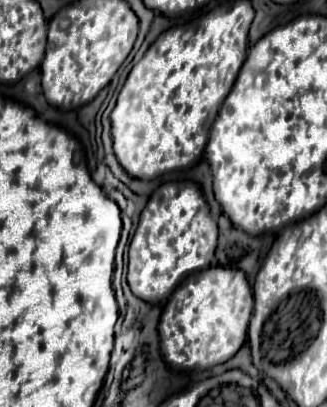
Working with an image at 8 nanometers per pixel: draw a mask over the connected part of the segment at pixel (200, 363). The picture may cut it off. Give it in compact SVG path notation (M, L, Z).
M209 267L189 275L173 293L159 321L163 359L177 369L211 369L227 363L247 341L253 295L241 269Z

